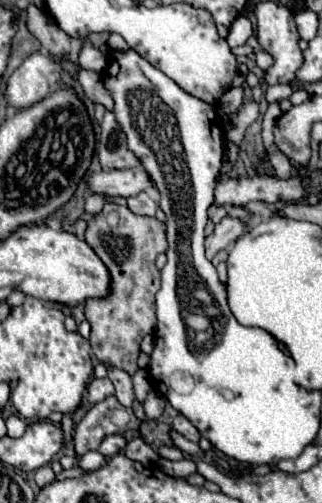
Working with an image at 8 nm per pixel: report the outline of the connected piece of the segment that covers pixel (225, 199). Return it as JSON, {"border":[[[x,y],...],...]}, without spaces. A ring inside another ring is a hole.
{"border":[[[251,176],[251,178],[229,178],[221,180],[215,188],[215,204],[217,206],[245,206],[251,200],[263,202],[297,202],[303,200],[305,192],[301,186],[301,178],[279,180],[271,176]]]}

